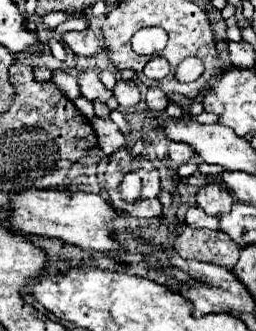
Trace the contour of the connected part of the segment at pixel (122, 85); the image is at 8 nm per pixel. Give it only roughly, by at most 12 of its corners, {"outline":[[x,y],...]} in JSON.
{"outline":[[118,81],[114,97],[120,107],[138,105],[140,89],[134,81]]}

